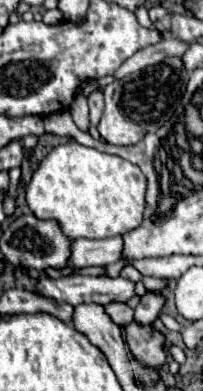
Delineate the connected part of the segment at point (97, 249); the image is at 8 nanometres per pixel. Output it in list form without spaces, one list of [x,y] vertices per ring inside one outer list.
[[[121,236],[103,238],[103,240],[77,238],[77,240],[71,240],[71,246],[69,246],[69,252],[71,252],[69,262],[77,268],[115,264],[121,258],[121,248],[123,248]]]

